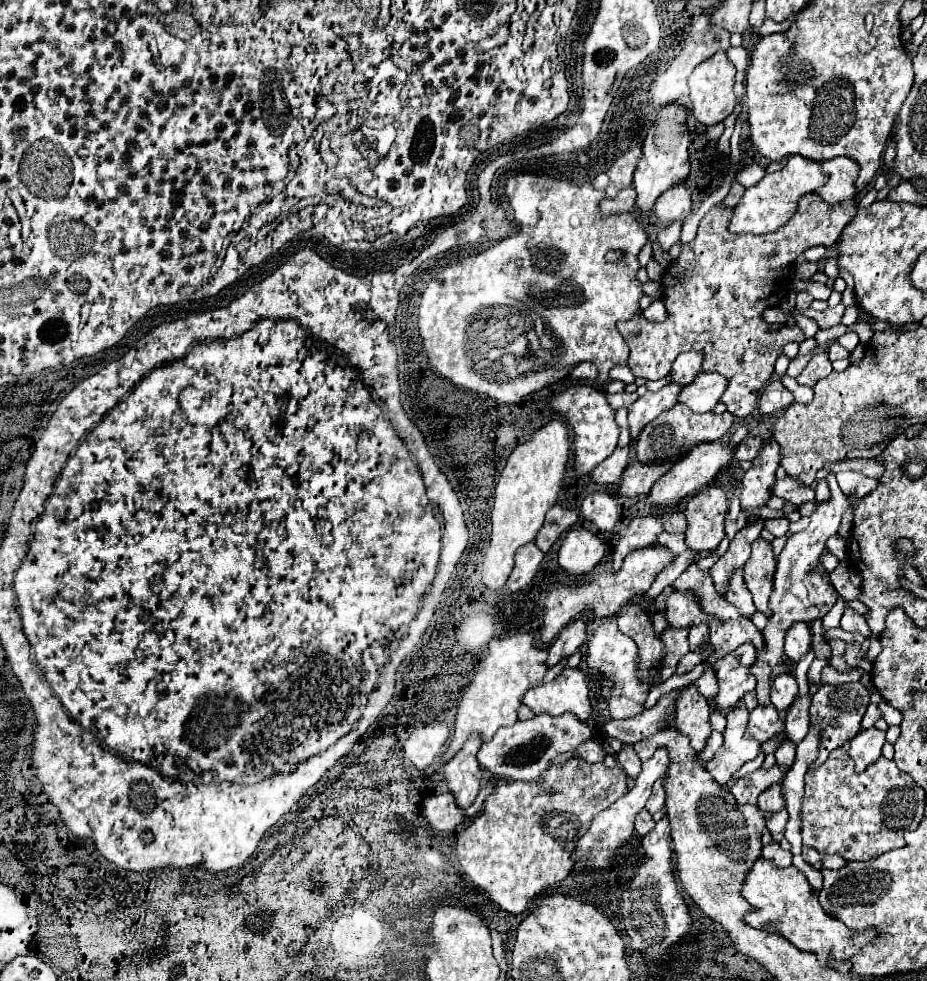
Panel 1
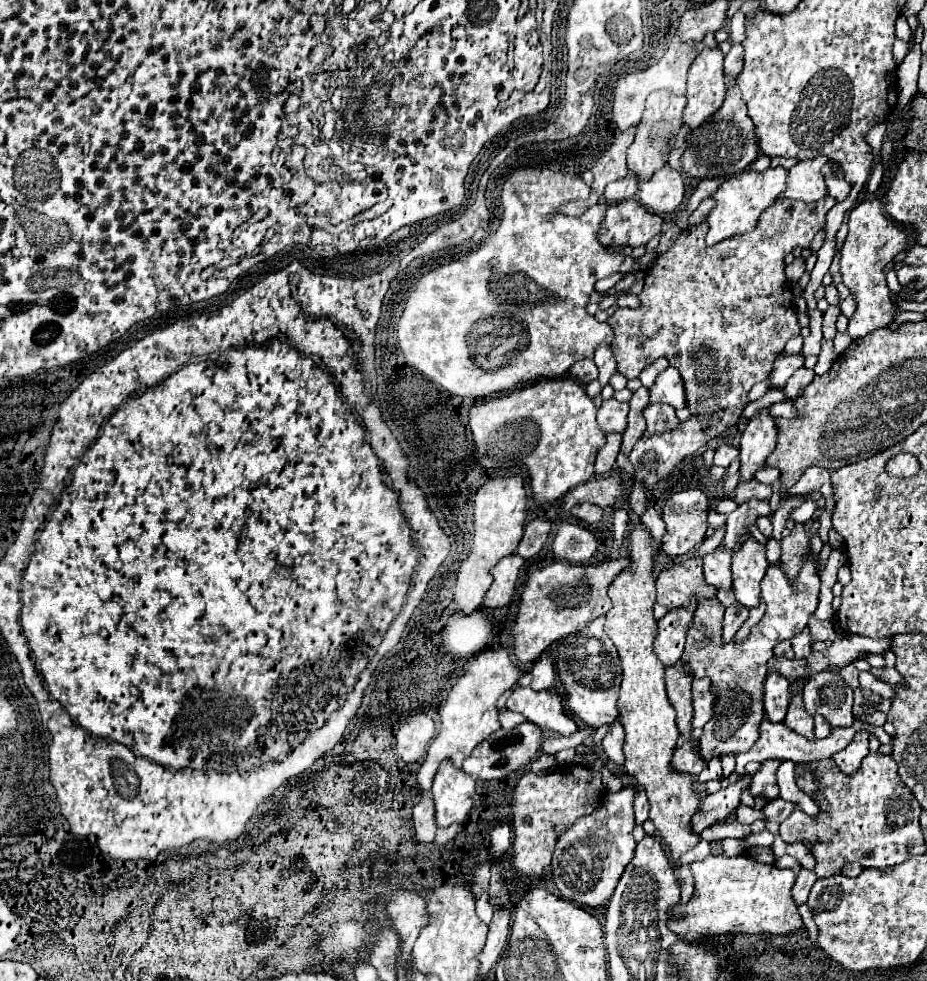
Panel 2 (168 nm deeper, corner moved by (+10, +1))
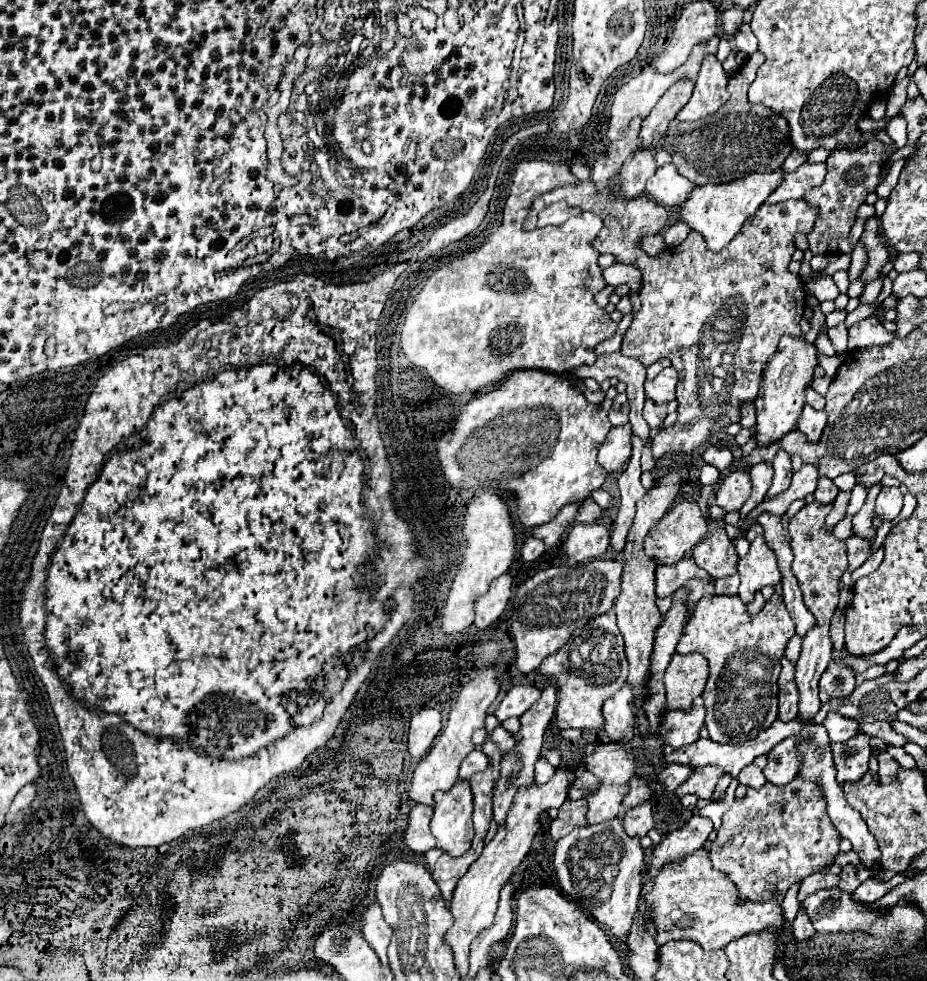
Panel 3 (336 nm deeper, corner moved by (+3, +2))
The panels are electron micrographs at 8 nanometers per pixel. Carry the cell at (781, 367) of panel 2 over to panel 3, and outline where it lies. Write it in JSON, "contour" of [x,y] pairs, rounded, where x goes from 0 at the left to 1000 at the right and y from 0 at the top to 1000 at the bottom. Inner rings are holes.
{"contour":[[[846,341],[839,350],[839,358],[835,360],[833,368],[826,372],[820,401],[813,409],[816,415],[816,429],[818,429],[818,454],[831,454],[844,448],[850,439],[857,439],[861,433],[861,425],[867,415],[867,397],[876,392],[878,374],[882,372],[882,356],[878,350],[872,350],[865,341],[852,344]]]}

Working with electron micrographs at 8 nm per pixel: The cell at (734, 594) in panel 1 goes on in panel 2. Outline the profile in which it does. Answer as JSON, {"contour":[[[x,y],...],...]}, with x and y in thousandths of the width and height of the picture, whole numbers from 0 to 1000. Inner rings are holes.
{"contour":[[[771,561],[769,565],[761,567],[758,581],[763,595],[789,601],[789,561]]]}

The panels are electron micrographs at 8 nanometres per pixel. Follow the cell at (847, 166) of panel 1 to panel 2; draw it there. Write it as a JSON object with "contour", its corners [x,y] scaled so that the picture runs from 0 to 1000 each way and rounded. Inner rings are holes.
{"contour":[[[881,159],[877,163],[864,163],[860,169],[855,169],[851,173],[849,192],[843,198],[843,202],[881,206],[888,200],[892,200],[890,177],[888,177],[888,169],[892,169],[892,167],[896,167],[899,177],[905,177],[905,167],[899,165],[896,161]]]}

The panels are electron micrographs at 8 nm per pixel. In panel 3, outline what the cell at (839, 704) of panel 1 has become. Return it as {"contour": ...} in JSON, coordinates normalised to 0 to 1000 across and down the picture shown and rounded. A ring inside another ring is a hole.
{"contour":[[[898,674],[885,690],[885,715],[891,717],[900,710],[915,710],[921,704],[921,686],[910,674]]]}

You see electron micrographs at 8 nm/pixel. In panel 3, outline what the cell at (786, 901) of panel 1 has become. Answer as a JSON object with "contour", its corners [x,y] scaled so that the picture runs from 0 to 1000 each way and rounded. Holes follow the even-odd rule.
{"contour":[[[757,865],[734,878],[727,878],[725,882],[716,882],[706,894],[706,904],[693,914],[693,918],[699,925],[697,937],[701,937],[708,947],[706,957],[710,963],[729,957],[744,957],[768,969],[779,967],[790,957],[796,957],[805,951],[822,949],[826,945],[841,945],[846,941],[844,925],[837,914],[826,920],[796,920],[794,902],[787,900],[781,890],[768,884],[764,872]]]}

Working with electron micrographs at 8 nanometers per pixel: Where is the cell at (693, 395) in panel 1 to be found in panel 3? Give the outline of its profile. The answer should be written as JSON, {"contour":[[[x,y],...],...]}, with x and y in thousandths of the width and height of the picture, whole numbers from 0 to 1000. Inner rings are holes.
{"contour":[[[721,374],[712,378],[710,384],[695,388],[697,405],[701,405],[706,411],[721,411],[729,407],[729,390],[731,390],[731,380],[729,376]]]}

